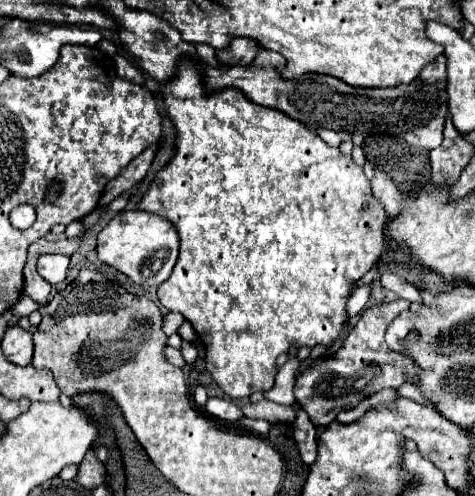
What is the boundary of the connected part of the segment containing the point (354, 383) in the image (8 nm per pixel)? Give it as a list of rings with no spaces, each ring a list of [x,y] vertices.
[[[399,298],[389,304],[367,308],[339,352],[329,358],[317,358],[309,366],[307,374],[301,374],[297,378],[295,398],[301,402],[303,410],[315,426],[329,426],[341,410],[351,410],[363,398],[383,388],[397,388],[407,382],[407,376],[415,376],[415,364],[411,364],[411,360],[407,360],[405,356],[391,352],[391,348],[383,340],[387,324],[397,316],[397,312],[407,310],[409,304],[409,300]]]

